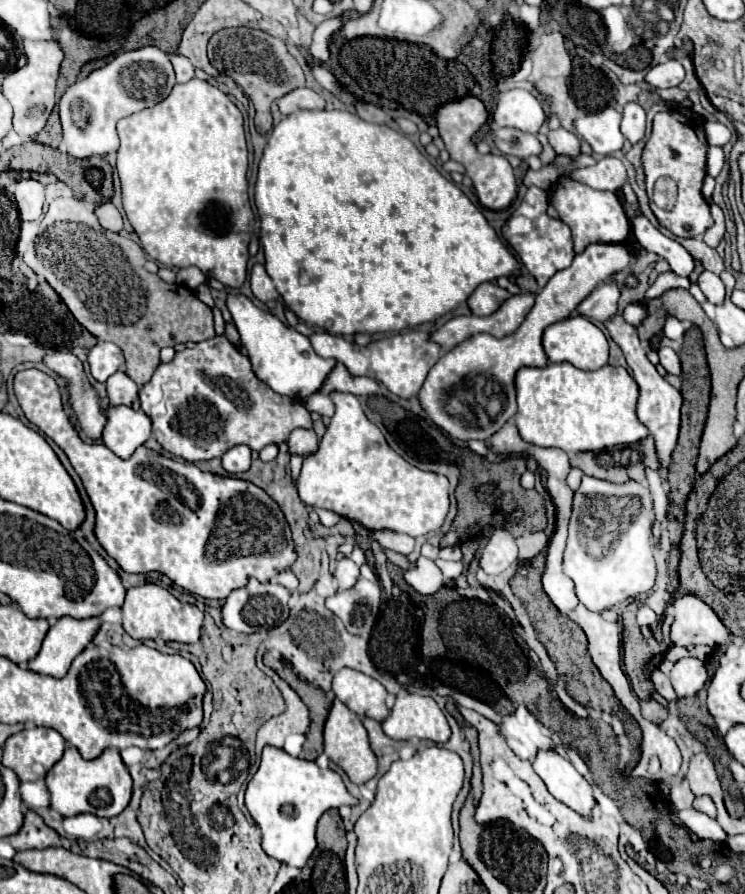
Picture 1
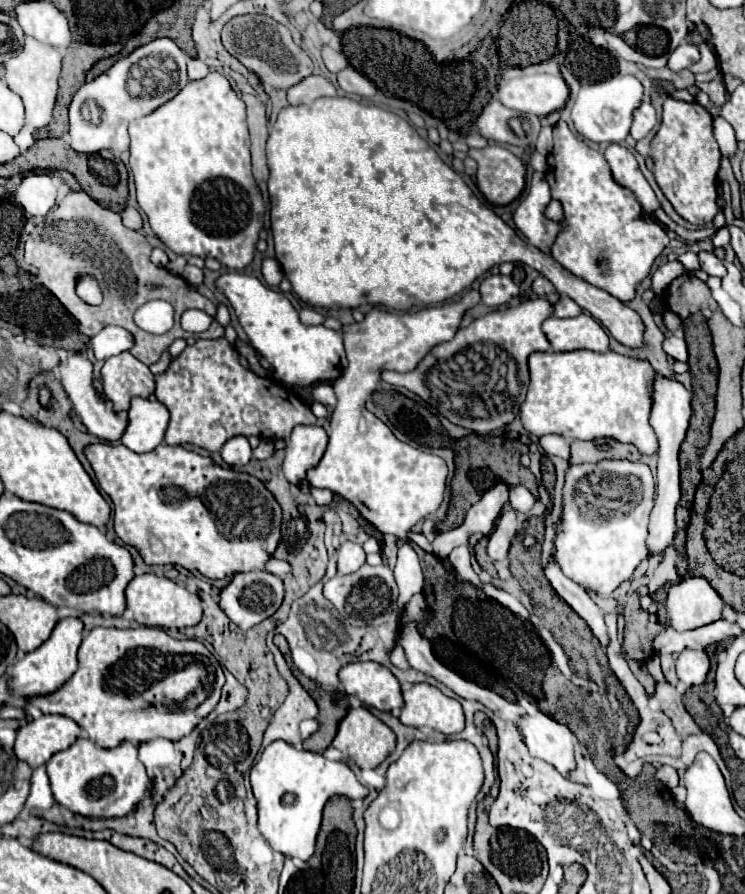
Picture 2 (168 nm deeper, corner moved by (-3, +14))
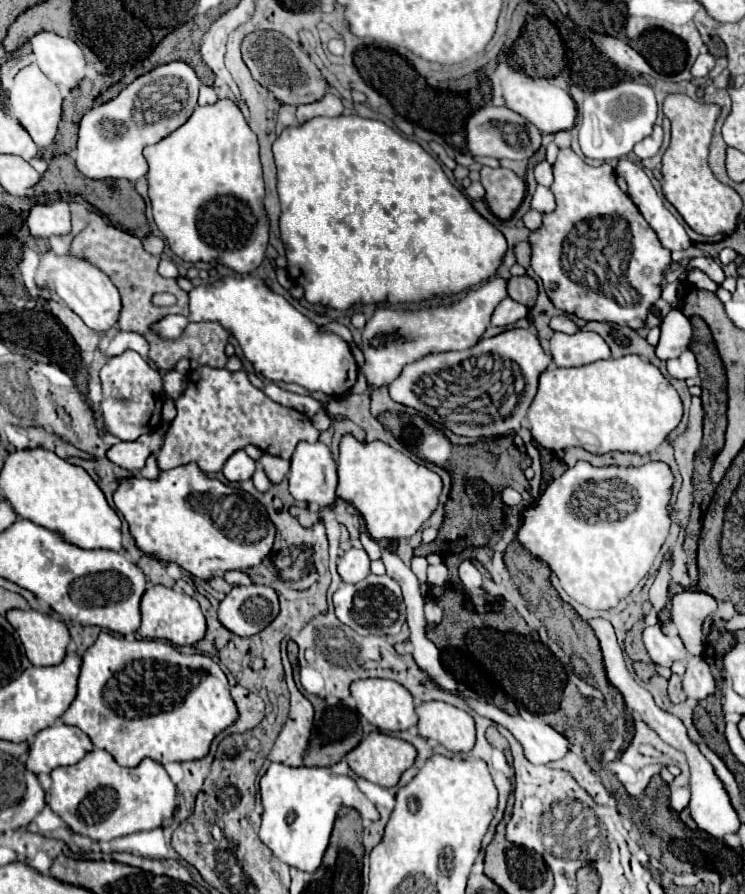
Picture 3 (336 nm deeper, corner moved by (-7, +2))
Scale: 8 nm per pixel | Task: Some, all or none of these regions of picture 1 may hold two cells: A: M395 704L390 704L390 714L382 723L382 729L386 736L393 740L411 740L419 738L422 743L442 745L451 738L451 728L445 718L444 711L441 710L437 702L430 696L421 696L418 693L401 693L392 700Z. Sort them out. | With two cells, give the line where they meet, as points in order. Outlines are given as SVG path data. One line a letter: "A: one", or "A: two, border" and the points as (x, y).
A: one

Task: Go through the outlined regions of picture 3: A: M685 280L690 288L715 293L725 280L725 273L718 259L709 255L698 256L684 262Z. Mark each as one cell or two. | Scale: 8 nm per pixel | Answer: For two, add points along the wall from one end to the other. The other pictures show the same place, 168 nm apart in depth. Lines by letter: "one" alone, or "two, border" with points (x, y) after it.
A: two, border (685, 274), (690, 270), (700, 269), (720, 284)

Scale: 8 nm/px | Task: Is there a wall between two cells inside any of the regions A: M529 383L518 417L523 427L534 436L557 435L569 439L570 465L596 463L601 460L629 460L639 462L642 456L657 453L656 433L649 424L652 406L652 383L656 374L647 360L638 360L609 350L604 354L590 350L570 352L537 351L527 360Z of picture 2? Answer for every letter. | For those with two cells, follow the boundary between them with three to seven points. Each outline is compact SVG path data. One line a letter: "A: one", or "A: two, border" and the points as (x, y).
A: two, border (570, 440), (596, 437), (618, 439), (631, 442), (642, 455)

